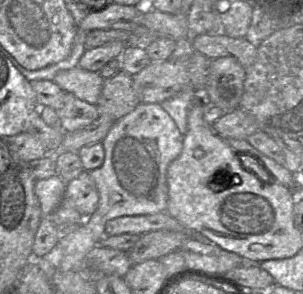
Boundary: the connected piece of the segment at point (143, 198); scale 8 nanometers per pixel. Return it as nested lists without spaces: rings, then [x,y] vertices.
[[[140,103],[133,111],[115,121],[102,141],[105,157],[103,164],[88,171],[93,178],[98,194],[98,209],[86,217],[82,225],[68,235],[62,236],[57,245],[58,263],[61,271],[78,271],[86,254],[98,246],[105,234],[109,220],[127,215],[146,215],[166,211],[169,197],[167,168],[182,152],[183,137],[169,114],[159,103]]]

